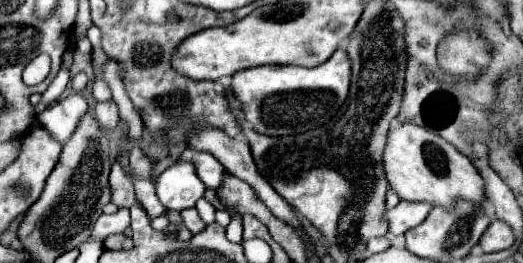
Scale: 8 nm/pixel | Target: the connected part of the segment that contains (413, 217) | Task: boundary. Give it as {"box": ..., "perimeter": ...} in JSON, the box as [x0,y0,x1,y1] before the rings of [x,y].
{"box":[385,200,431,236],"perimeter":[[[401,200],[393,210],[387,210],[385,214],[385,220],[389,222],[389,234],[393,236],[405,234],[409,228],[415,228],[415,224],[423,222],[427,212],[431,212],[431,204],[427,202],[415,204],[415,202]]]}

